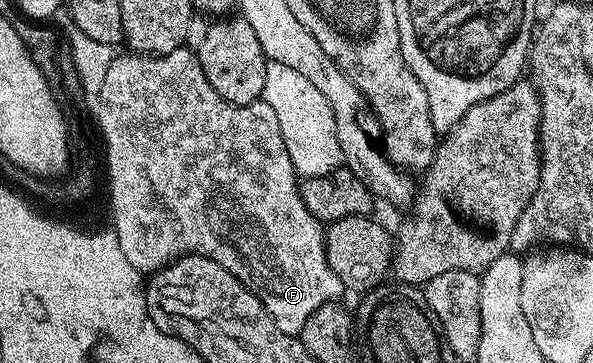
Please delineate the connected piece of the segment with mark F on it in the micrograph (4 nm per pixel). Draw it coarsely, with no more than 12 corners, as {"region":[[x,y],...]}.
{"region":[[188,48],[96,95],[141,276],[222,264],[299,335],[344,286],[274,108]]}

